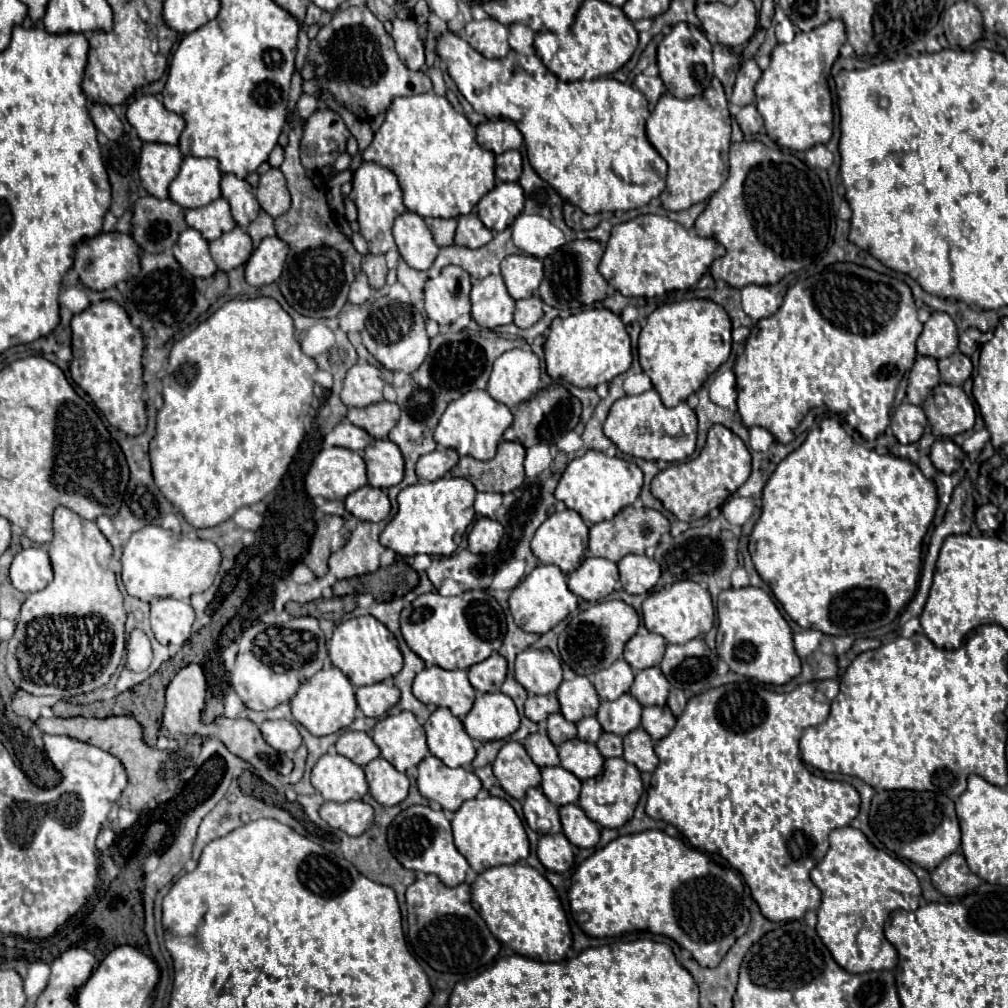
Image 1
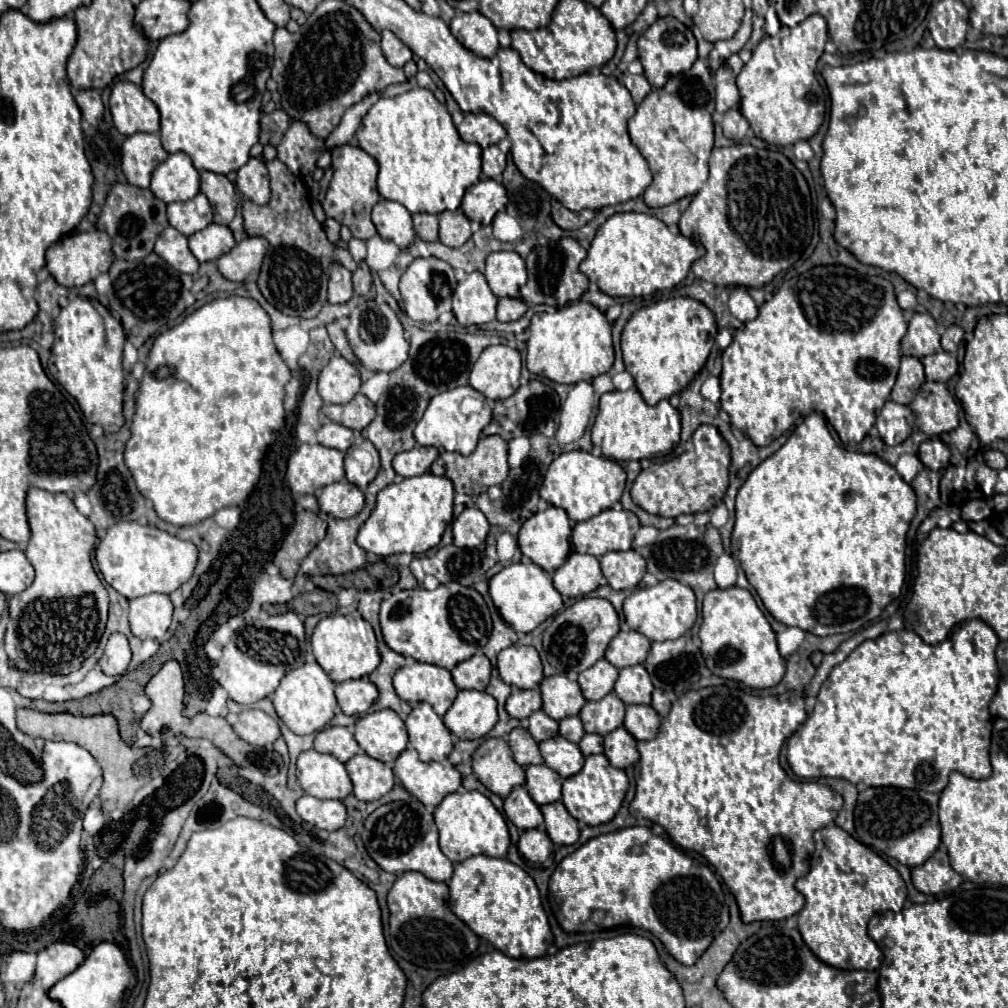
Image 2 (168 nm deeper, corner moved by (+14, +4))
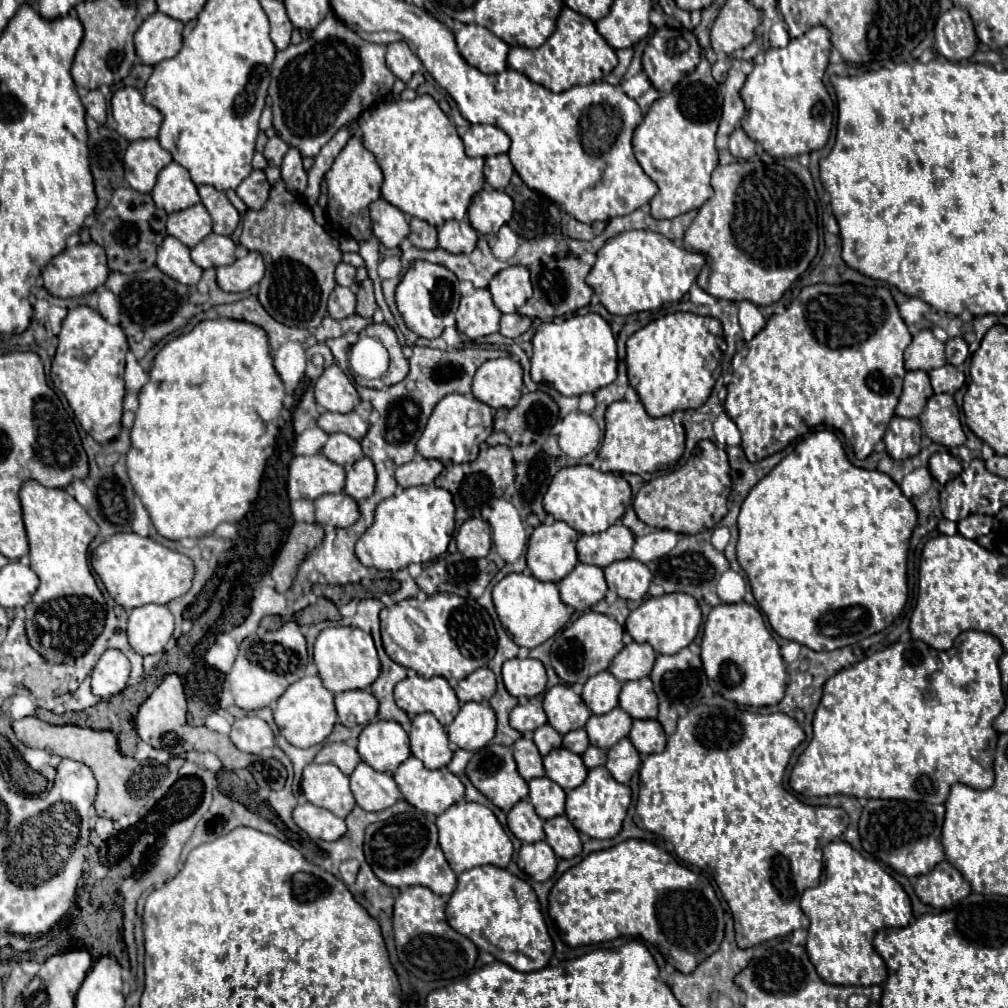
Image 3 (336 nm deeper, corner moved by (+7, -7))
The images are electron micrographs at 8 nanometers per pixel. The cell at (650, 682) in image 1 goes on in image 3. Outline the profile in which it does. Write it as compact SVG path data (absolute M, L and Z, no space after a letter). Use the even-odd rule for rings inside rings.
M650 678L626 682L620 692L620 708L638 720L654 720L658 716L658 698Z

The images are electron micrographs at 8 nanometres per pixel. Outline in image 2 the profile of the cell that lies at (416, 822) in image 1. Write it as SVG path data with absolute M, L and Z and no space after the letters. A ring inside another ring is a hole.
M417 799L413 801L395 801L379 807L369 815L363 829L363 843L375 863L389 873L419 871L431 881L449 881L453 875L453 863L443 855L437 843L437 825L433 813Z

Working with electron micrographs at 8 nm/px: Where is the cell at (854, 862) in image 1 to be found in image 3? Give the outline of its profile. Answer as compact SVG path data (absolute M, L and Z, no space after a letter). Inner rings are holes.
M836 840L824 846L824 876L816 888L808 888L800 900L810 920L806 952L818 976L826 984L874 986L884 984L886 964L874 952L872 940L882 928L908 926L912 918L904 888L874 860L858 854L848 842Z

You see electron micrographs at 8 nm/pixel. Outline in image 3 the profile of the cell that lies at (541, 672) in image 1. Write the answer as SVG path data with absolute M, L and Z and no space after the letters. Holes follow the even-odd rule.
M506 660L502 666L502 680L512 696L534 698L546 690L546 670L540 660Z

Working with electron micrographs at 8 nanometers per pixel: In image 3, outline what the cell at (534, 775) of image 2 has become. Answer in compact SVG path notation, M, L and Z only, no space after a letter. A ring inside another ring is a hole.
M544 776L544 778L530 780L528 786L530 786L528 800L530 800L530 804L536 810L536 814L542 820L548 820L548 818L564 814L566 794L564 794L564 790L556 782L552 782L550 778Z

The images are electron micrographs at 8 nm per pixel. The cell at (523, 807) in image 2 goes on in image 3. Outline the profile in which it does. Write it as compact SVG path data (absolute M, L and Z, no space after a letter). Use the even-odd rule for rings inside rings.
M520 800L510 812L508 812L508 828L510 832L522 840L522 842L540 842L544 840L542 820L534 812L534 806L528 800Z

